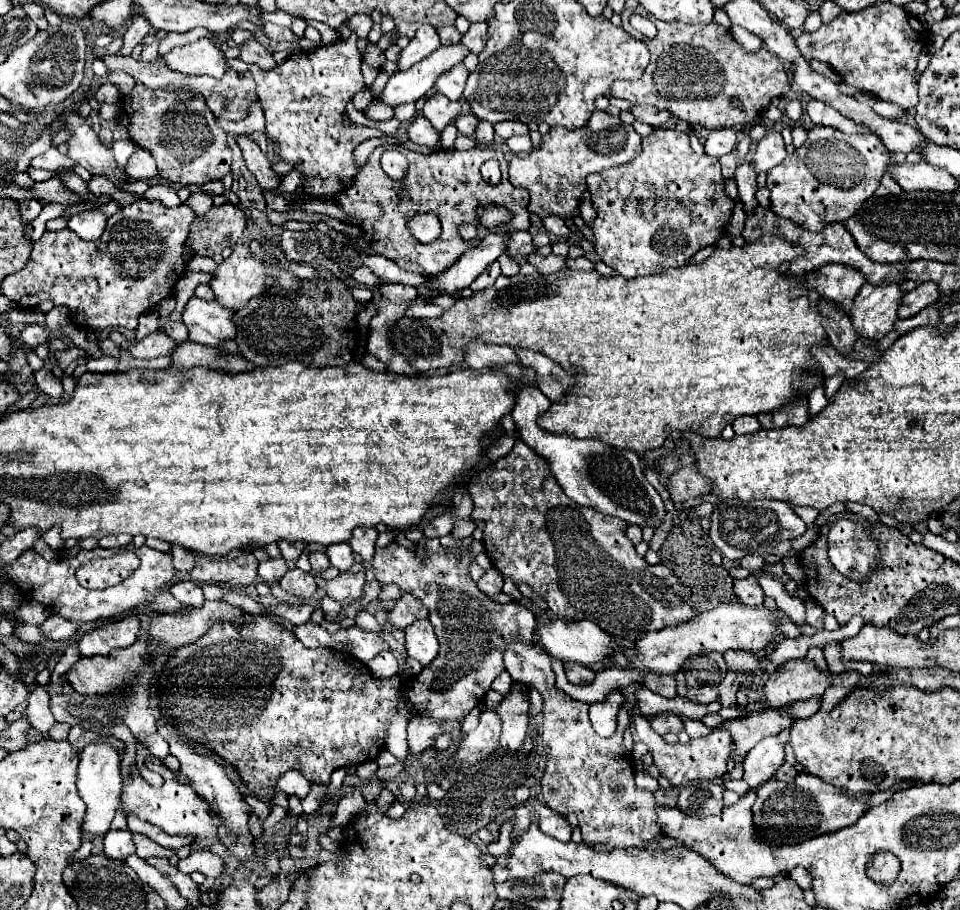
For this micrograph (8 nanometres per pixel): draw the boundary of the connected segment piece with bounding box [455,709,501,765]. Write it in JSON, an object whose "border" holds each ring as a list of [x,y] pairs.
{"border":[[[485,709],[481,713],[477,729],[461,739],[459,749],[455,753],[457,763],[473,765],[481,761],[499,747],[499,737],[501,737],[501,717],[495,713],[495,709]]]}

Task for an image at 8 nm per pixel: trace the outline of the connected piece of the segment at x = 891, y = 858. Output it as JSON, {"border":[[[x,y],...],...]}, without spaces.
{"border":[[[881,851],[875,855],[869,863],[869,877],[875,881],[881,881],[881,875],[897,875],[899,873],[899,859],[895,855]]]}

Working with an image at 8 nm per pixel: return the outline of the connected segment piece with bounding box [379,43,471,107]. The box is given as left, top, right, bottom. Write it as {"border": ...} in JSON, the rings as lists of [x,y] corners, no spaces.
{"border":[[[463,43],[441,45],[421,63],[413,65],[407,71],[395,73],[385,85],[385,89],[379,93],[379,99],[395,107],[399,103],[411,103],[425,97],[433,89],[437,77],[449,71],[451,67],[459,65],[469,53],[471,51]]]}

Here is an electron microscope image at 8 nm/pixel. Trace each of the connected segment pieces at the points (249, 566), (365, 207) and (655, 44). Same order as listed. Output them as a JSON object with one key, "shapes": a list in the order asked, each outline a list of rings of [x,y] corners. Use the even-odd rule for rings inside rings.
{"shapes":[[[[243,553],[233,561],[209,561],[199,559],[189,571],[189,577],[197,583],[231,583],[231,585],[251,585],[257,579],[259,561],[253,553]]],[[[379,145],[371,155],[369,161],[365,163],[365,167],[359,169],[355,183],[343,191],[343,195],[339,197],[339,205],[343,207],[343,211],[355,215],[361,221],[361,237],[353,239],[349,235],[337,233],[333,237],[335,243],[335,255],[341,263],[341,269],[349,275],[353,271],[353,267],[349,267],[343,259],[341,253],[343,249],[349,249],[355,255],[385,255],[389,259],[393,259],[401,269],[405,271],[415,271],[421,273],[425,277],[437,277],[443,271],[447,271],[451,265],[457,263],[457,259],[469,251],[475,249],[485,235],[489,233],[497,233],[497,231],[523,231],[529,229],[529,191],[523,187],[513,187],[509,183],[507,177],[507,161],[503,159],[501,151],[495,149],[467,149],[467,151],[457,151],[457,149],[439,149],[431,155],[423,155],[423,153],[415,153],[409,151],[405,147],[399,145],[399,151],[407,157],[409,161],[409,171],[403,179],[403,183],[395,183],[393,179],[389,179],[385,175],[385,171],[381,169],[379,157],[383,153],[383,145]],[[487,159],[497,159],[503,171],[503,179],[499,185],[489,185],[481,173],[479,167],[487,161]],[[397,193],[403,193],[403,197],[399,199]],[[489,205],[501,205],[511,213],[511,219],[499,227],[487,229],[483,223],[479,223],[477,217],[477,209],[479,207],[489,207]],[[421,213],[433,213],[439,217],[441,221],[441,235],[439,239],[435,239],[433,243],[419,243],[411,231],[407,229],[407,223]],[[461,223],[473,223],[479,229],[477,239],[471,241],[463,241],[457,233],[457,227]],[[423,247],[427,247],[427,255],[423,253]]],[[[641,5],[635,9],[625,9],[621,13],[621,19],[627,33],[647,43],[651,61],[641,79],[625,81],[623,85],[617,85],[615,81],[611,87],[613,97],[627,99],[633,105],[655,105],[659,109],[671,111],[681,121],[713,131],[755,121],[773,99],[787,95],[791,89],[791,81],[779,57],[775,57],[765,47],[757,53],[747,53],[733,39],[731,31],[721,27],[719,23],[665,23],[655,19]],[[633,13],[645,15],[655,23],[657,35],[653,39],[647,39],[629,25],[629,15]]]]}

